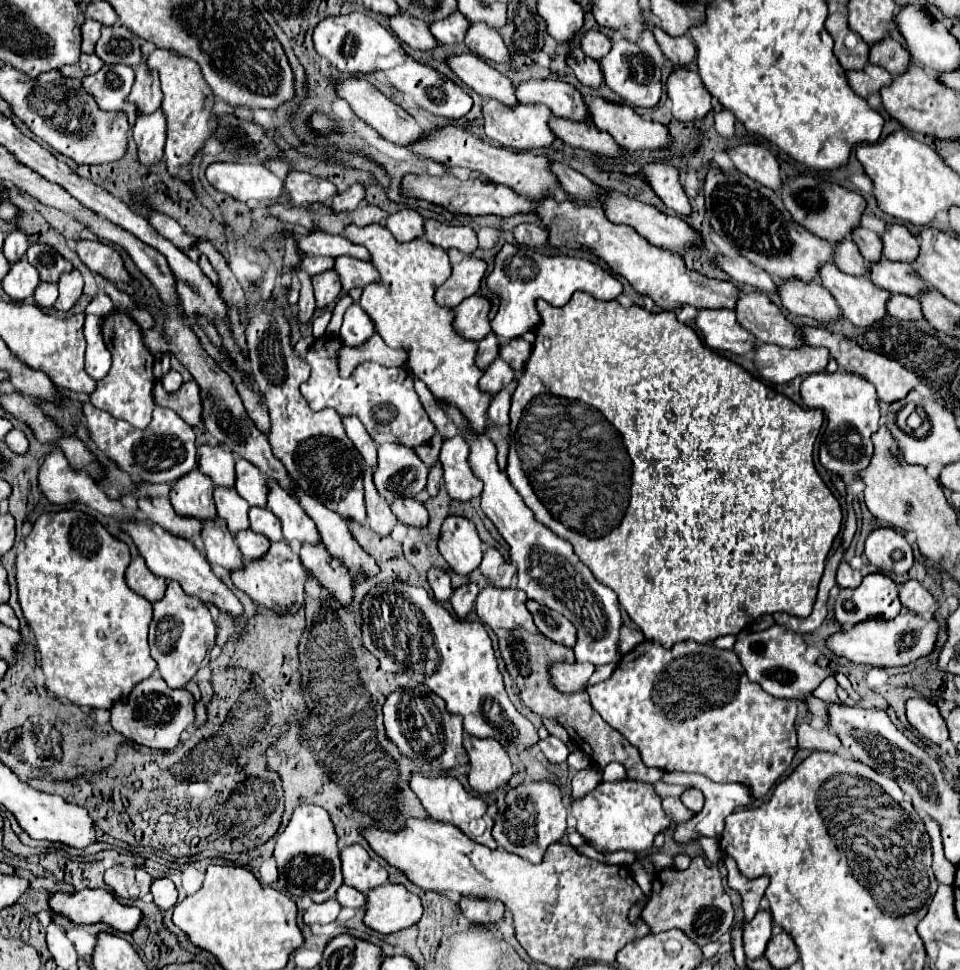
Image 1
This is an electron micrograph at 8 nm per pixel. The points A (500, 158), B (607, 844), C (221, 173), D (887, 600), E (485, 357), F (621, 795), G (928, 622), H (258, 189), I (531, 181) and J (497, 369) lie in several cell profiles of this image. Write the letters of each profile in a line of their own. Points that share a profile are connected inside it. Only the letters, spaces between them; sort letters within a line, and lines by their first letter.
A I
B F
C H
D
E
G
J

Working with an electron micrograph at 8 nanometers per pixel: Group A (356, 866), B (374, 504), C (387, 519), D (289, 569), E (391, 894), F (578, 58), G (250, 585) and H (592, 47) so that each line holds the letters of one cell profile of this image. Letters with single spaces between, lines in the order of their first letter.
A
B C
D G
E
F
H

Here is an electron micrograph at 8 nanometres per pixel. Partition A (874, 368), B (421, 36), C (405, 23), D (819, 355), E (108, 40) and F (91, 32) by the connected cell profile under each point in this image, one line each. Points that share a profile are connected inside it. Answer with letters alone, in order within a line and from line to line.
A
B C
D
E
F

